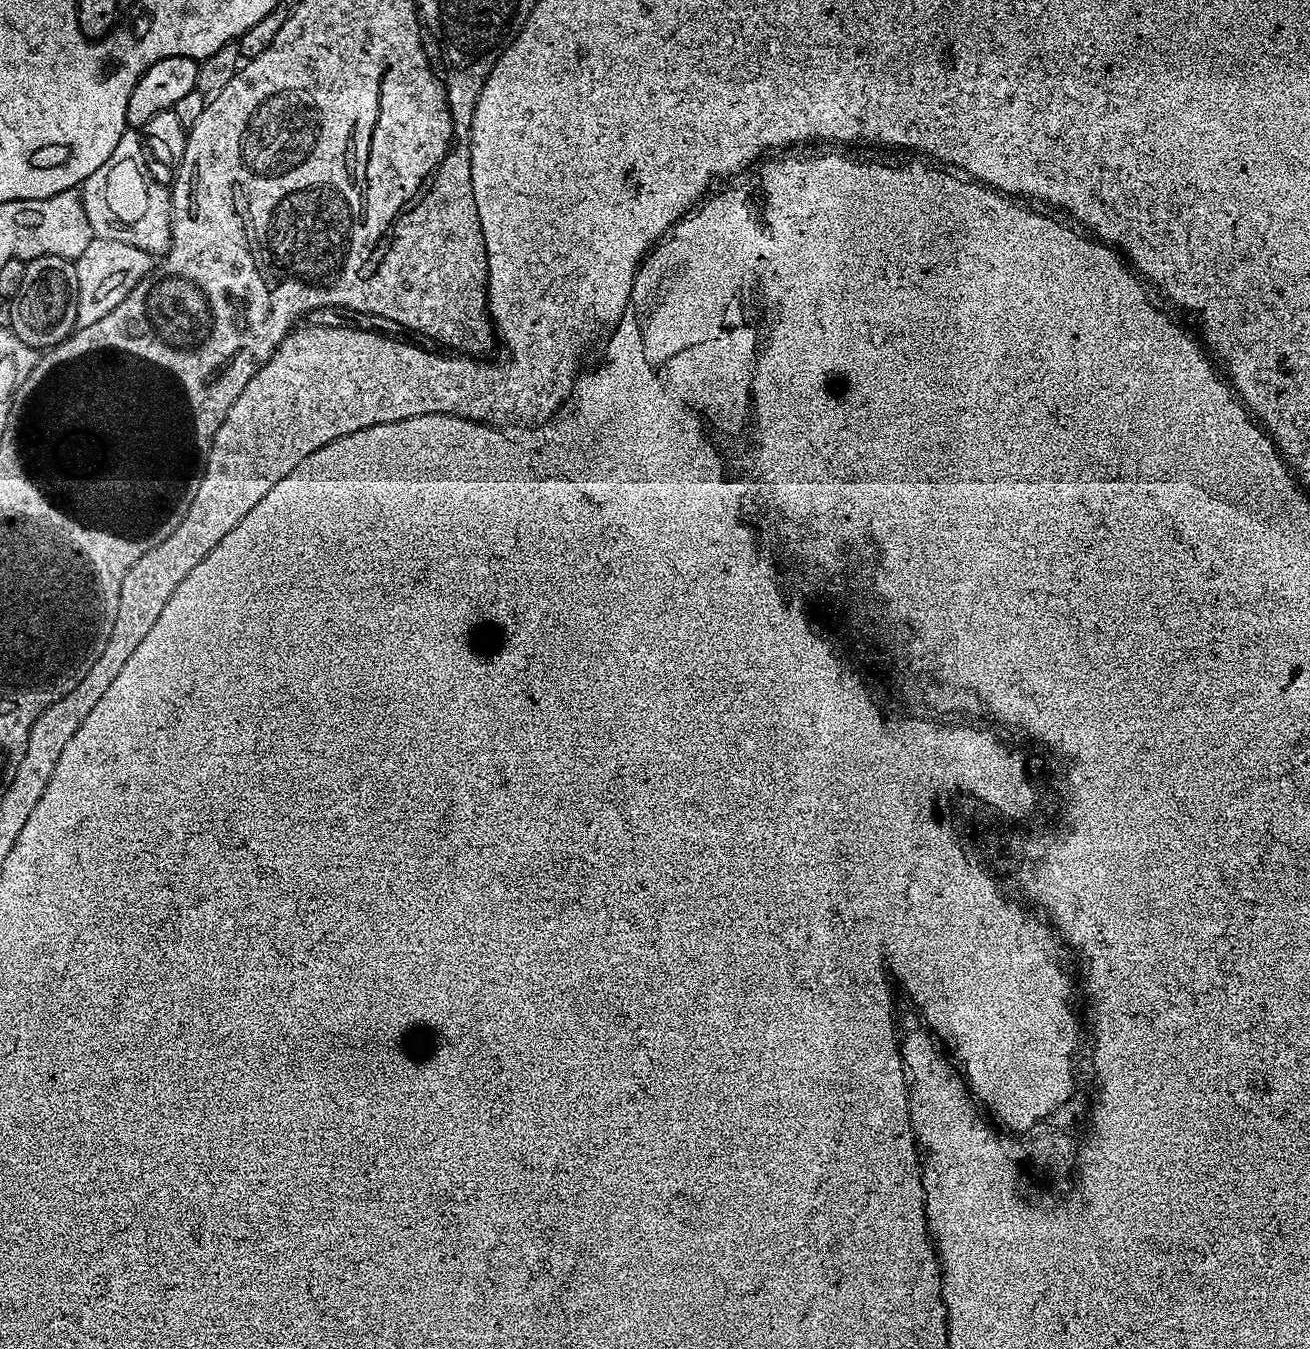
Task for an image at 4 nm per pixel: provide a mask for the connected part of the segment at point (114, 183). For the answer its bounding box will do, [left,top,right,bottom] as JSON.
[80,162,172,258]

